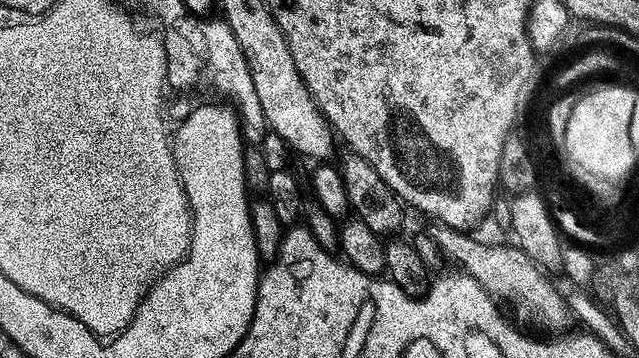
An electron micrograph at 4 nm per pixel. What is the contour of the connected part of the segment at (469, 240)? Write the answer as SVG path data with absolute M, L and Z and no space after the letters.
M430 223L425 232L437 244L439 250L455 262L466 274L469 274L474 282L484 290L498 299L513 298L523 304L535 304L536 310L553 329L550 331L559 332L566 329L568 322L572 321L569 307L563 300L561 294L556 290L550 277L525 255L515 244L505 246L493 246L491 244L480 244L473 238L474 235L466 234L464 231L455 230L441 223Z

